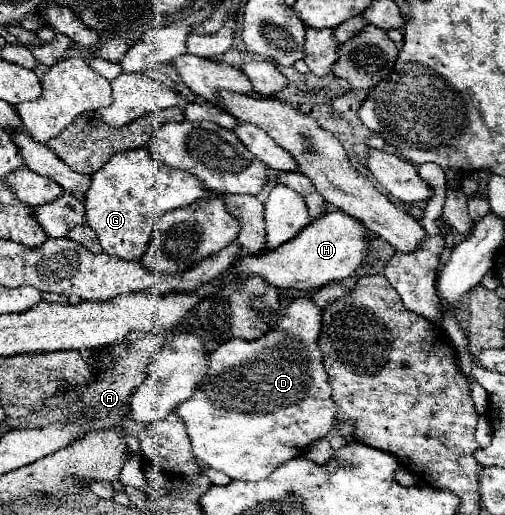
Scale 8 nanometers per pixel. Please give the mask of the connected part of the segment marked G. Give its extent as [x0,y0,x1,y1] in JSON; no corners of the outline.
[84,149,212,259]

